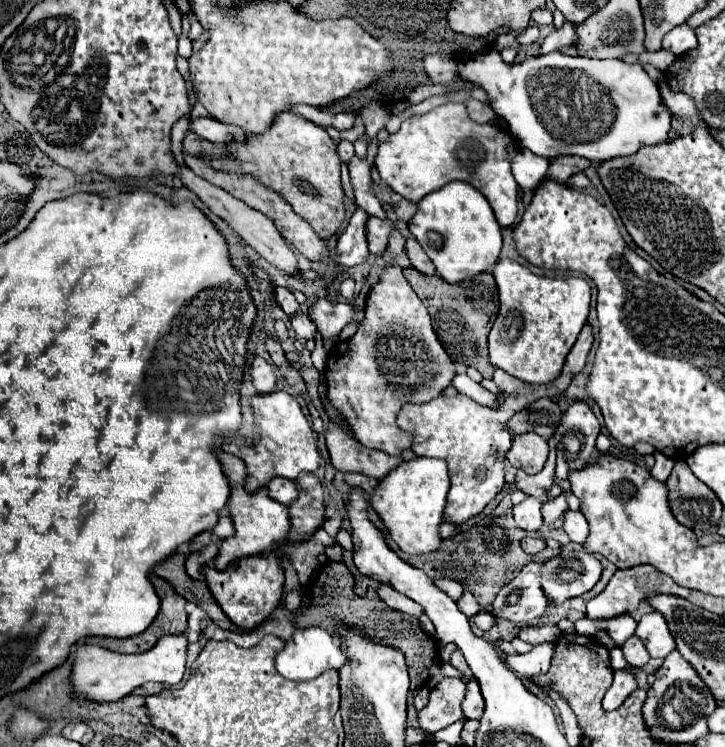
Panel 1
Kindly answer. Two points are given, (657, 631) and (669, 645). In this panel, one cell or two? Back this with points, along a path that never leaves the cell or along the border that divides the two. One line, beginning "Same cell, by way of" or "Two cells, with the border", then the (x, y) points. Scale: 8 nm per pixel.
Same cell, by way of (661, 640)

